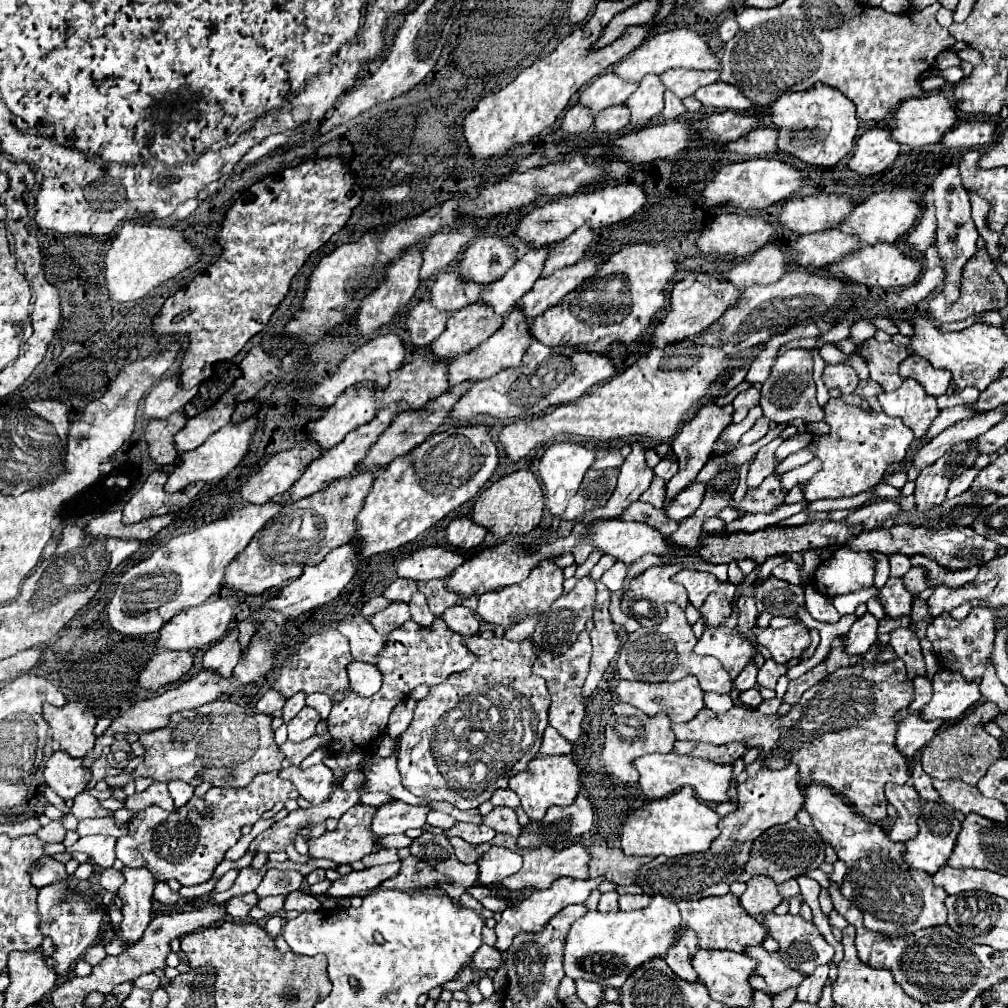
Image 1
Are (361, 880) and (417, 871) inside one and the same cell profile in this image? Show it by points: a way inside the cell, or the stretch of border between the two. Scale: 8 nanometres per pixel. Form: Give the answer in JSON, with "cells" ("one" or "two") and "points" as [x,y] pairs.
{"cells":"two","points":[[380,888],[380,885],[384,881],[397,877],[397,874],[400,872],[401,867],[400,862]]}

